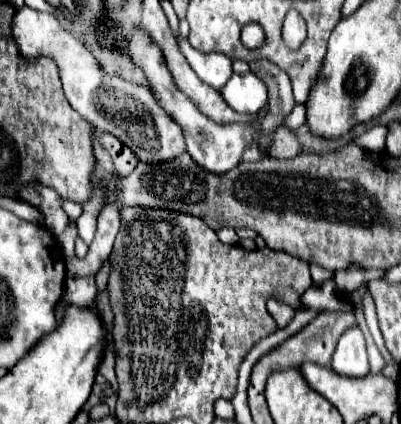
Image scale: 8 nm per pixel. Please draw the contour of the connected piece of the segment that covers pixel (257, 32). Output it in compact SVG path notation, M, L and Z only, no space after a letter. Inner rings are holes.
M251 22L242 28L241 40L254 41L254 47L261 46L262 41L265 41L265 33L258 23Z

